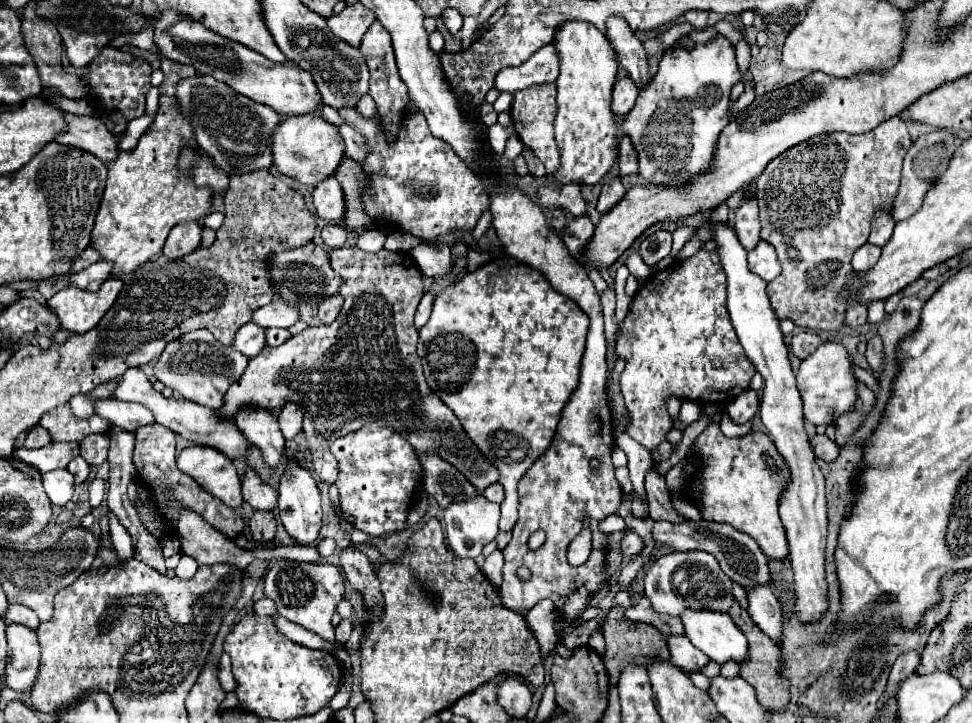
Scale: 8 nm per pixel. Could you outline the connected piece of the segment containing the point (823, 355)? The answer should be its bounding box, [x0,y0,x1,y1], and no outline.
[796,343,856,425]

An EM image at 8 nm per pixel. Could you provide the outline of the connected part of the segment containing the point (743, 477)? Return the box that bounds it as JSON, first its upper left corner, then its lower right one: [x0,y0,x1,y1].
[684,421,788,559]

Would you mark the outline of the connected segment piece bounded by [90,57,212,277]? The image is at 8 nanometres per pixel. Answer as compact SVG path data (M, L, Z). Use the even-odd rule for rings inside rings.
M166 57L160 59L160 65L164 69L164 83L160 85L158 113L140 137L136 149L120 151L118 157L108 163L106 189L90 237L90 247L96 249L104 261L114 263L114 277L132 273L138 265L156 255L174 225L198 221L208 213L212 203L210 189L196 189L196 185L186 181L186 177L178 177L176 169L176 159L184 143L198 149L190 121L178 111L174 101L174 87L178 79L194 75L194 67Z

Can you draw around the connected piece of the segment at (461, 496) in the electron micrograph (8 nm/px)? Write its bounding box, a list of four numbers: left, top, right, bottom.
[420,455,478,509]

